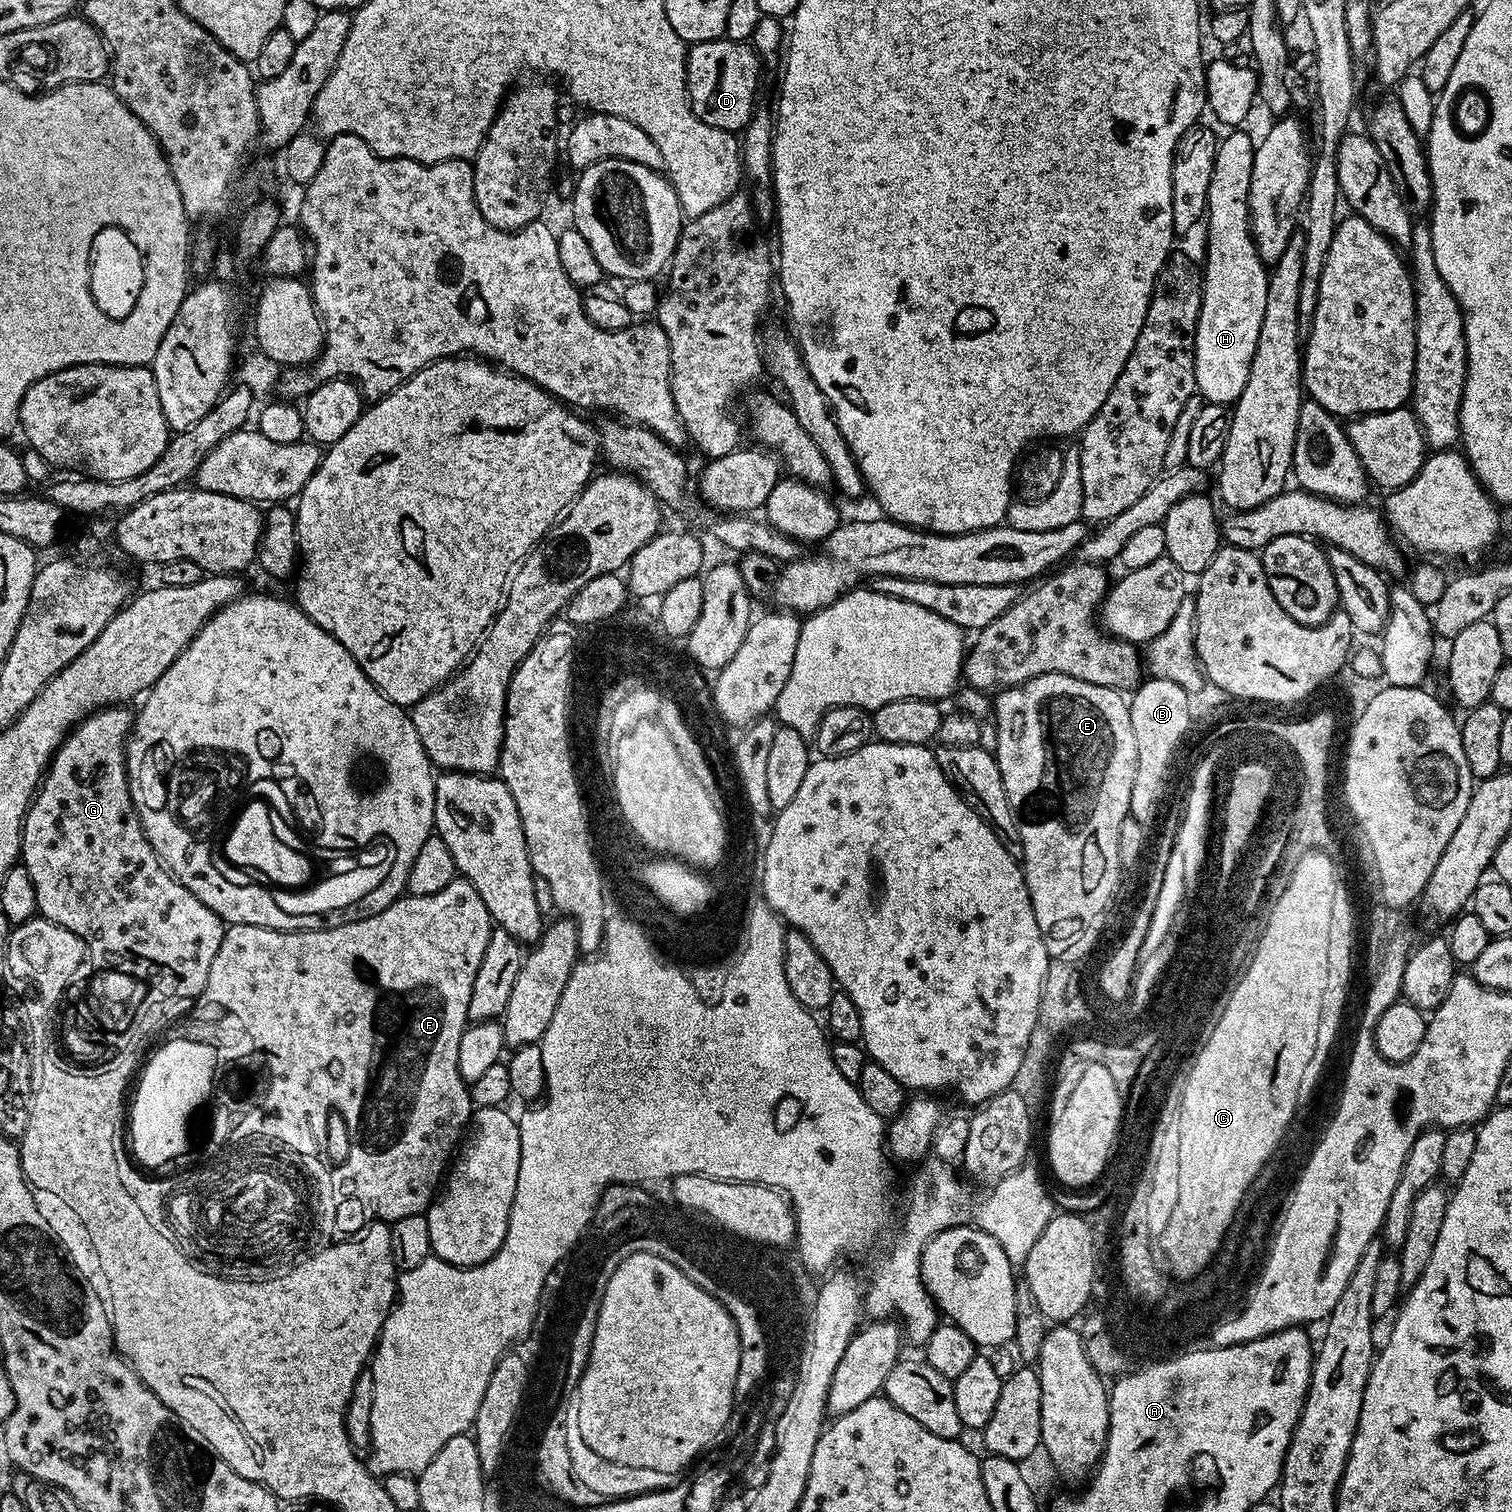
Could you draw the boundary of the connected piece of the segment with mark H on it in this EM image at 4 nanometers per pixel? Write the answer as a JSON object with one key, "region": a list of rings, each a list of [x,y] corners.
{"region":[[[1232,130],[1229,136],[1219,141],[1216,145],[1216,157],[1214,158],[1214,174],[1210,174],[1210,194],[1208,195],[1208,210],[1206,213],[1206,228],[1208,224],[1208,257],[1202,260],[1202,279],[1204,293],[1202,294],[1202,310],[1196,327],[1196,392],[1203,396],[1210,404],[1235,405],[1236,399],[1242,394],[1246,386],[1246,378],[1250,374],[1250,362],[1254,358],[1254,350],[1258,346],[1258,330],[1262,330],[1262,314],[1266,314],[1266,290],[1268,289],[1269,269],[1264,259],[1258,254],[1256,244],[1252,241],[1252,228],[1248,225],[1248,195],[1250,194],[1250,174],[1254,170],[1254,154],[1256,145],[1243,130]]]}

